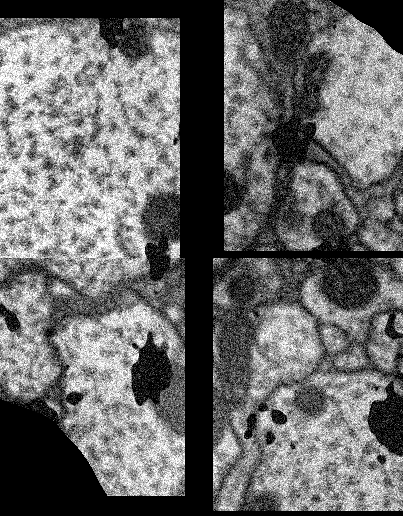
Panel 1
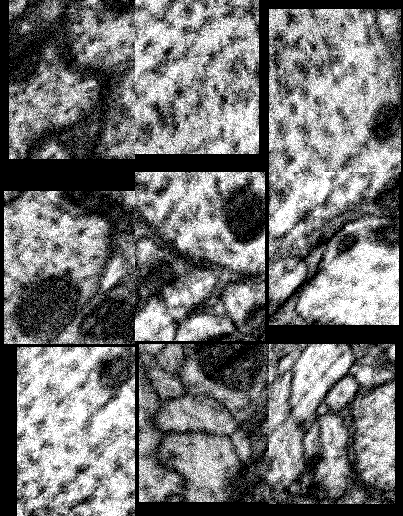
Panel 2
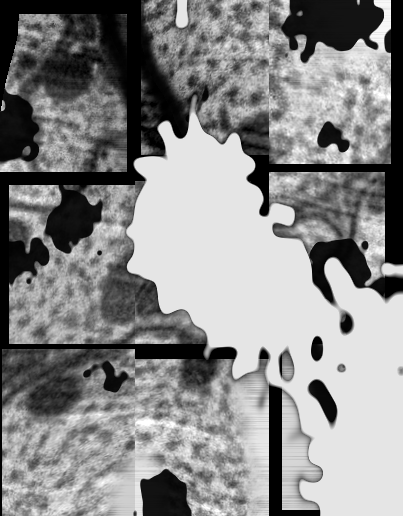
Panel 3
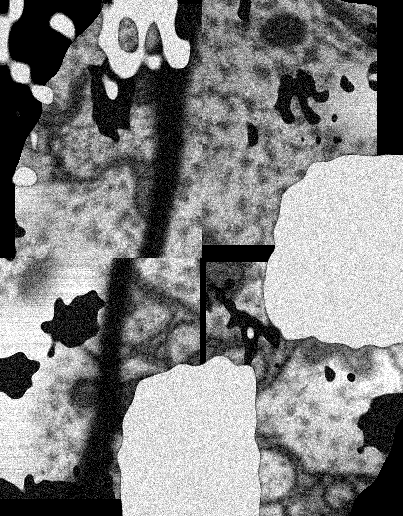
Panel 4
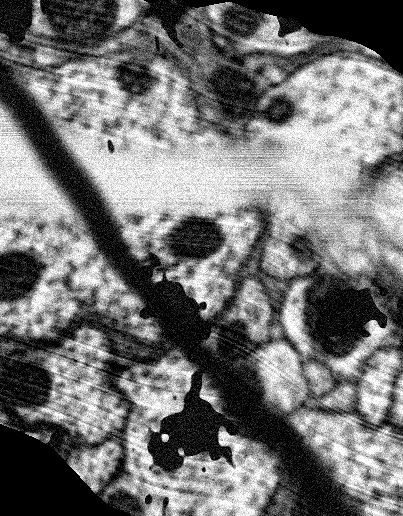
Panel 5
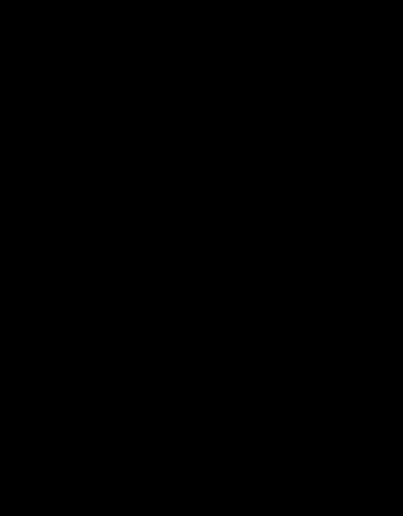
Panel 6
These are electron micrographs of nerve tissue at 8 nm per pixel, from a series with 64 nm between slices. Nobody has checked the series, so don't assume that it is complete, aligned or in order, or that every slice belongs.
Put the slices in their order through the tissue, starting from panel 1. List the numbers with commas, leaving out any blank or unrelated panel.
1, 3, 4, 2, 5

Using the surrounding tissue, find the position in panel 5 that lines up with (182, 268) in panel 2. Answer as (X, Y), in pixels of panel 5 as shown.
(231, 313)

